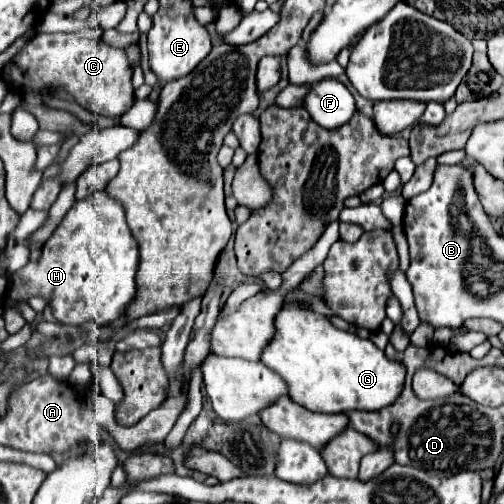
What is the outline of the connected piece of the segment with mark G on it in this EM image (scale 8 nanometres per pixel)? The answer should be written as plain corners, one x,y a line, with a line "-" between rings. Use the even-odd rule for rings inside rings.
284,302
282,310
274,320
274,336
262,350
260,362
266,364
270,370
280,374
280,378
288,386
288,396
312,410
312,412
344,412
344,410
380,410
384,406
394,404
398,392
402,392
404,382
404,368
398,362
386,358
386,354
376,348
368,338
360,338
356,334
338,330
324,314
304,310
296,304

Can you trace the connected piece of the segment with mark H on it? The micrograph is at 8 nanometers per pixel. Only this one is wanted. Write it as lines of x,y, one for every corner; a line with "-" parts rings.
100,190
74,202
42,246
38,262
28,262
10,274
8,296
18,302
28,302
32,296
44,298
54,318
62,324
108,324
122,316
126,304
134,298
136,268
138,244
126,224
126,210
106,190

